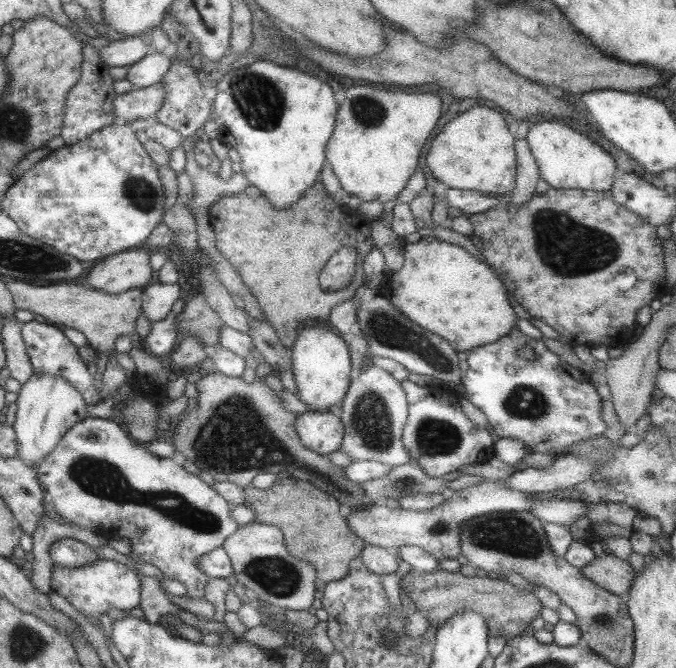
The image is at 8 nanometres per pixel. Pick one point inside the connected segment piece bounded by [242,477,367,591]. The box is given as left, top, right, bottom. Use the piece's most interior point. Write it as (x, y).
(315, 529)

